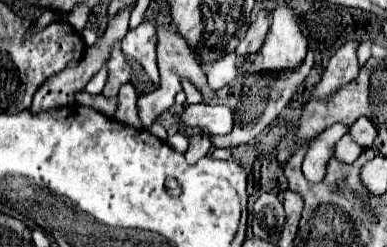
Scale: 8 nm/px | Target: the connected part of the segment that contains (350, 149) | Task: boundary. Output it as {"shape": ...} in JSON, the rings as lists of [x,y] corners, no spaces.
{"shape":[[[348,134],[336,144],[336,158],[338,158],[340,162],[352,164],[360,154],[362,154],[362,148],[360,148]]]}

